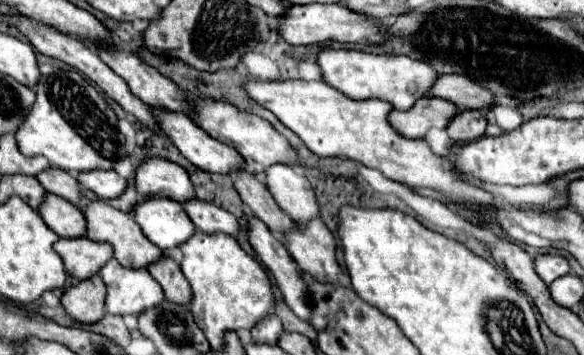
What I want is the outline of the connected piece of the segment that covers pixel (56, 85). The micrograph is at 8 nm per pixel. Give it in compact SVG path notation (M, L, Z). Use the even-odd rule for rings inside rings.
M56 70L50 76L42 76L40 84L34 88L36 102L28 110L24 124L16 130L16 144L24 156L46 156L48 162L66 172L82 172L82 170L110 170L118 158L122 158L124 146L122 136L118 132L118 118L114 110L106 104L106 100L98 94L98 90L78 72L78 70Z

